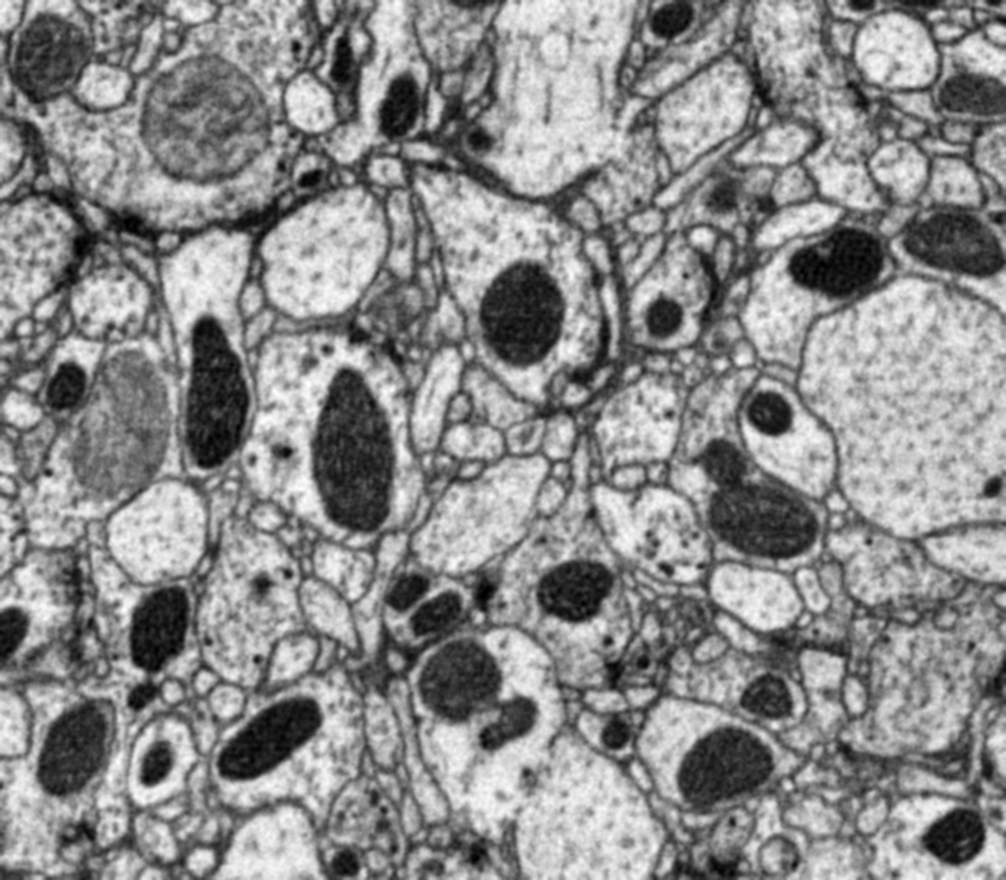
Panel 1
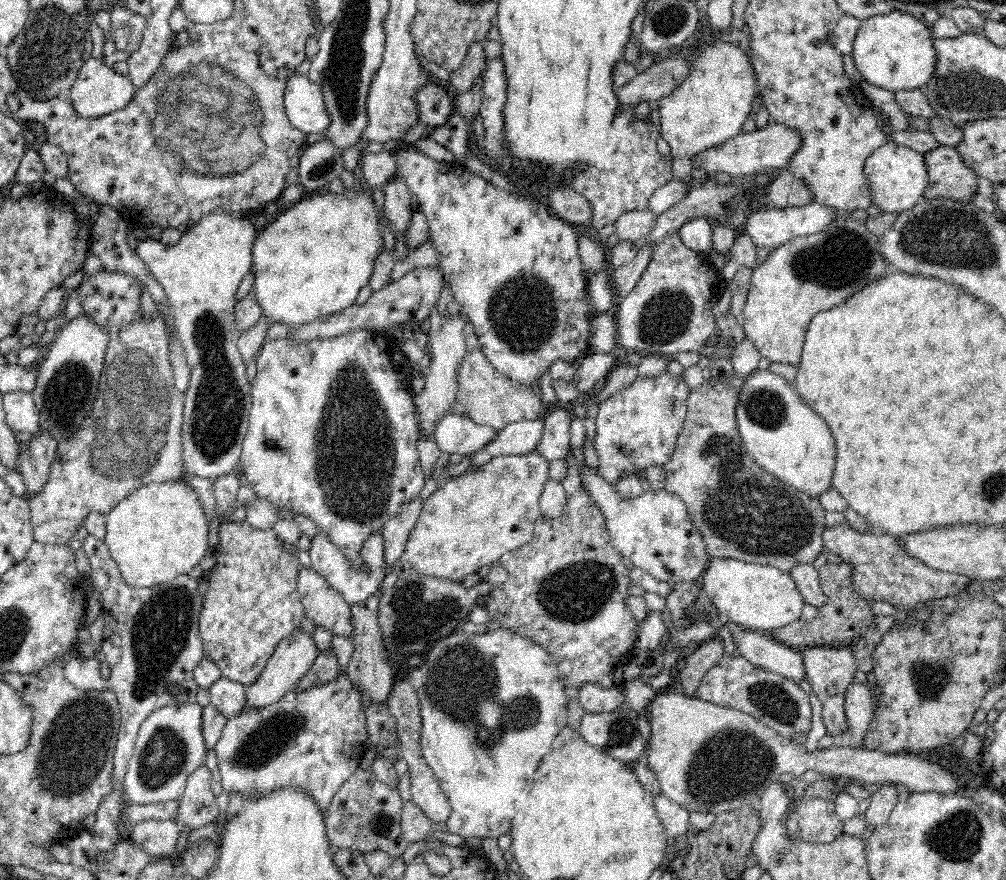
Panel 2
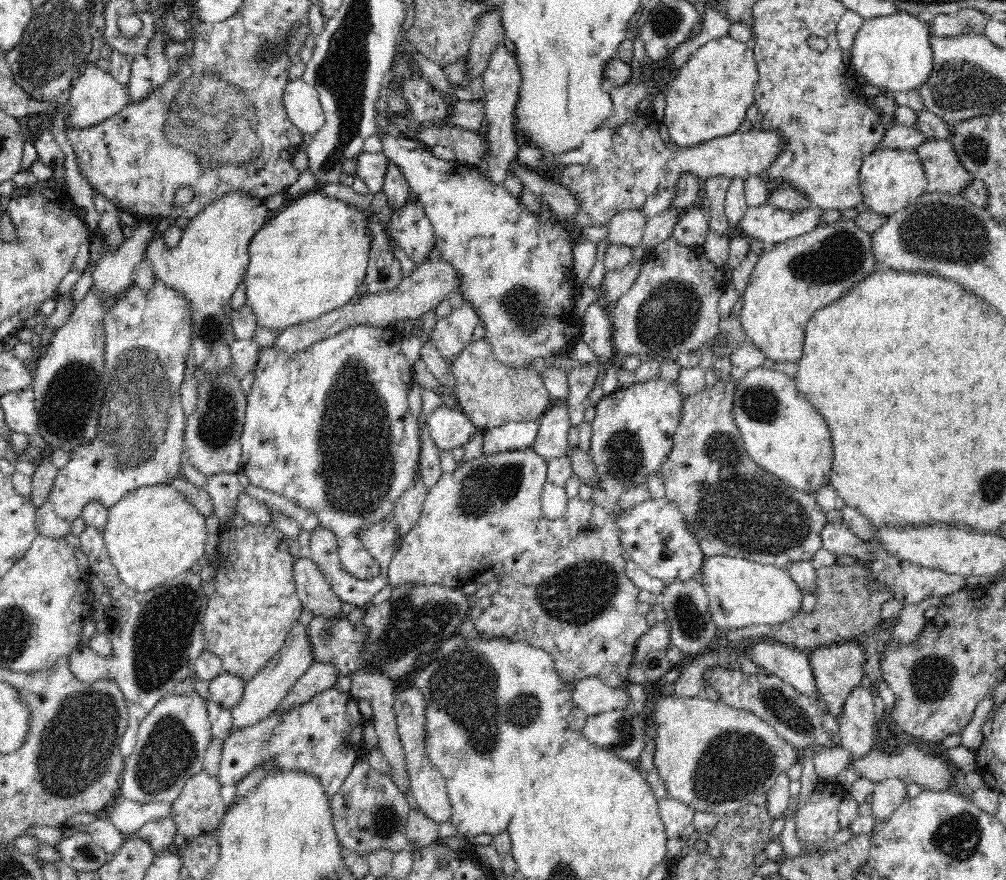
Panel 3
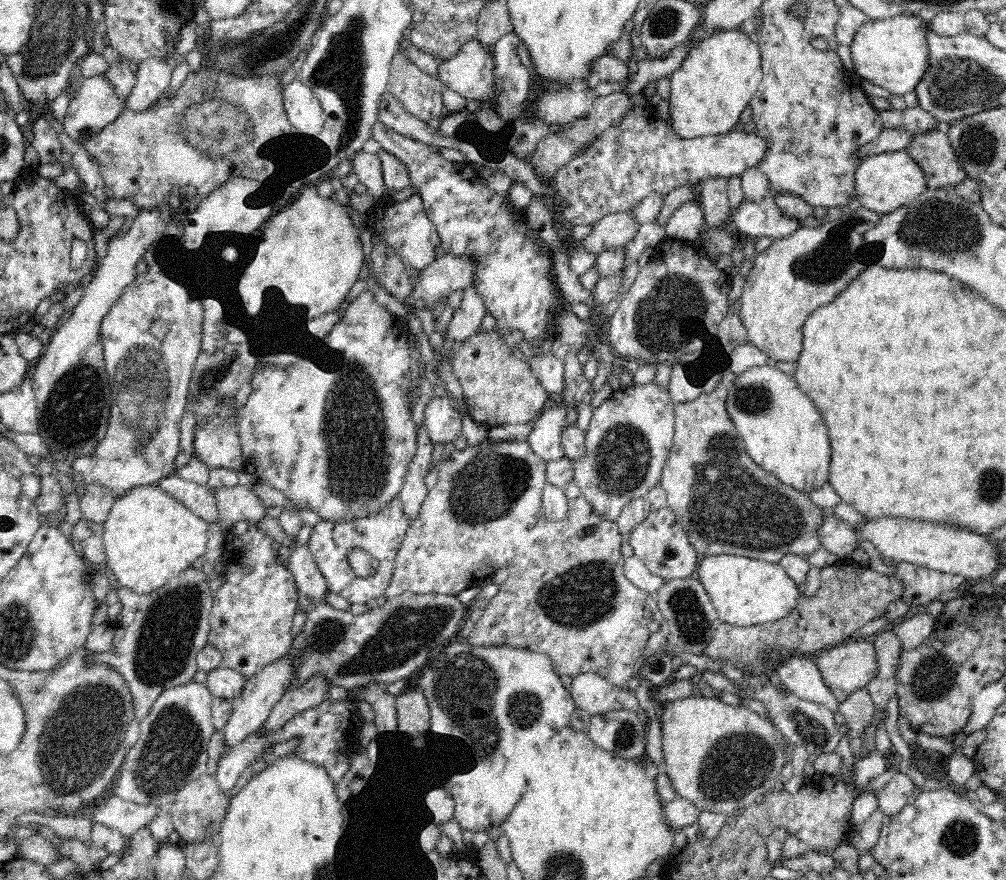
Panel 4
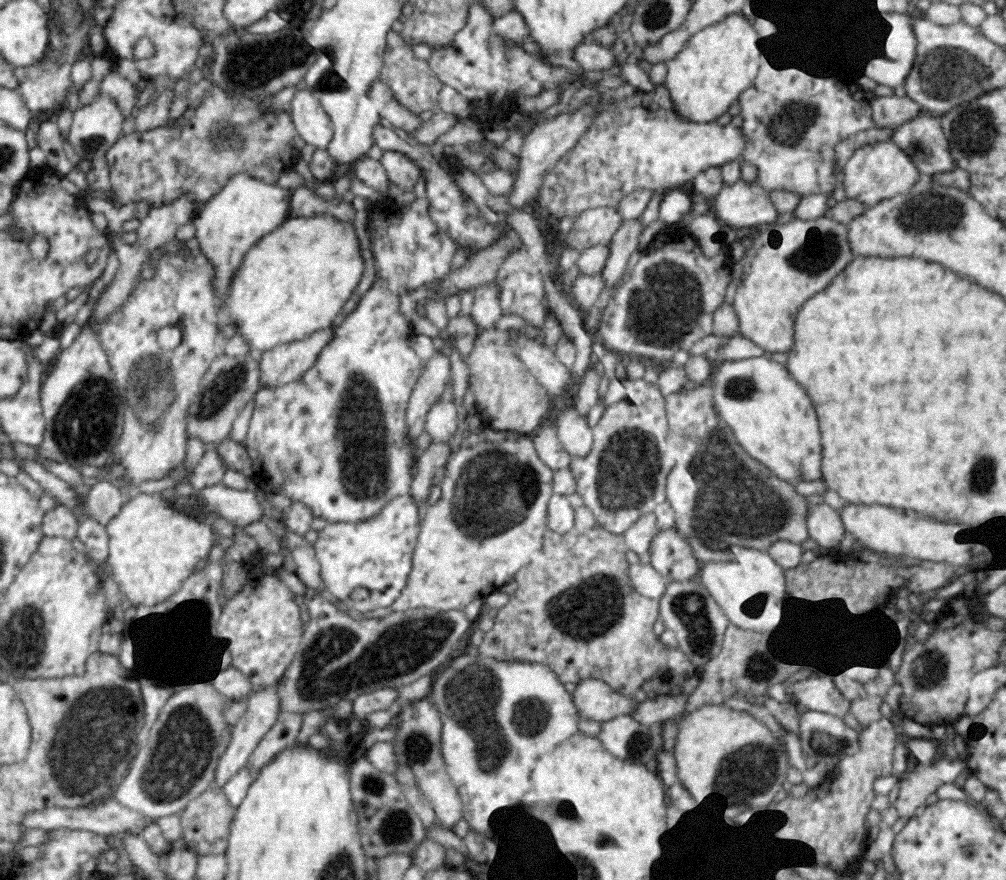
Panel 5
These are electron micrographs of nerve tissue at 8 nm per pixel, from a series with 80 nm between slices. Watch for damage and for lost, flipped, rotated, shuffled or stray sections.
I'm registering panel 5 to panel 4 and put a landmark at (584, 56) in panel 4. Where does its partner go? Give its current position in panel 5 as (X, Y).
(577, 48)

